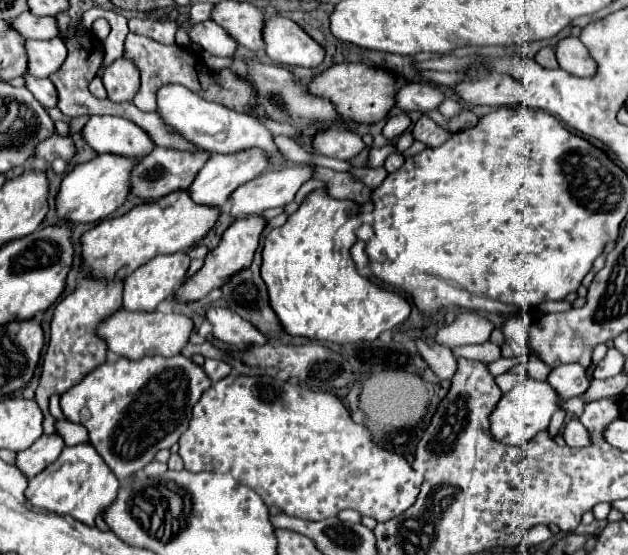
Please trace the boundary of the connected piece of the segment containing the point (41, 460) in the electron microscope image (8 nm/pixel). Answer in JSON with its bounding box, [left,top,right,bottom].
[17,433,65,479]

